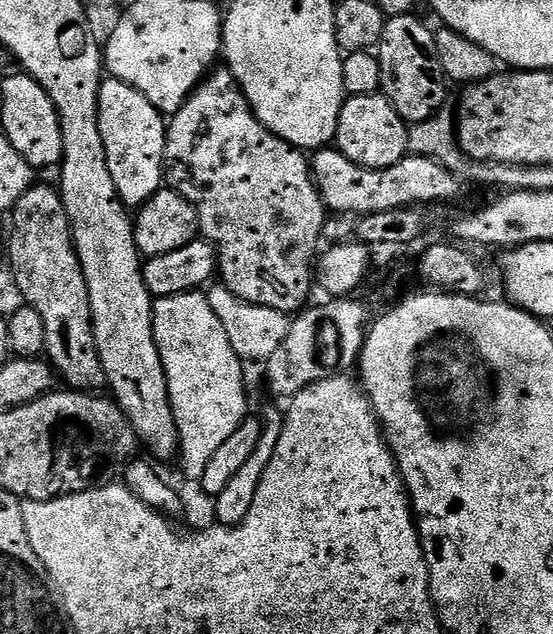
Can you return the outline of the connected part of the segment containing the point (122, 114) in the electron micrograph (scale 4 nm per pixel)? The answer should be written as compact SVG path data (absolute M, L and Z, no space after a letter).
M112 76L102 81L97 93L97 119L117 195L126 207L139 208L163 186L166 119L147 96Z

